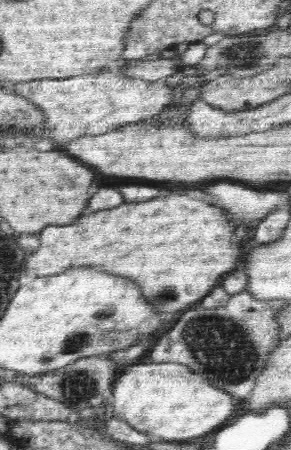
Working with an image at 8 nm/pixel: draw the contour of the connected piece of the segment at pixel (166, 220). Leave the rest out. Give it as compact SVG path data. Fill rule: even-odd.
M182 194L182 196L170 196L170 198L154 198L154 200L146 200L146 202L128 202L128 204L121 204L118 208L112 208L112 210L100 210L100 212L94 212L94 214L88 214L88 216L80 216L76 222L72 222L72 224L68 224L68 226L48 226L48 228L44 228L42 232L37 234L39 239L38 249L36 252L32 252L30 256L27 256L25 260L25 274L34 274L34 276L52 276L52 274L62 274L64 270L68 270L68 268L78 268L88 267L95 268L96 270L106 270L108 274L120 274L120 276L124 276L124 278L132 278L138 286L140 286L140 290L142 290L142 294L144 294L144 298L156 308L156 310L160 310L160 312L178 312L178 310L187 310L191 308L194 303L202 300L212 292L212 290L221 286L221 278L223 277L222 272L230 273L236 268L240 268L243 264L243 258L240 256L246 256L246 250L240 250L240 246L238 244L232 244L232 234L234 234L234 228L236 226L232 226L228 220L226 220L226 214L222 212L222 208L216 208L216 206L210 206L210 204L206 204L206 202L202 202L202 200L194 200L194 198L190 198L190 196L186 196L186 194Z

